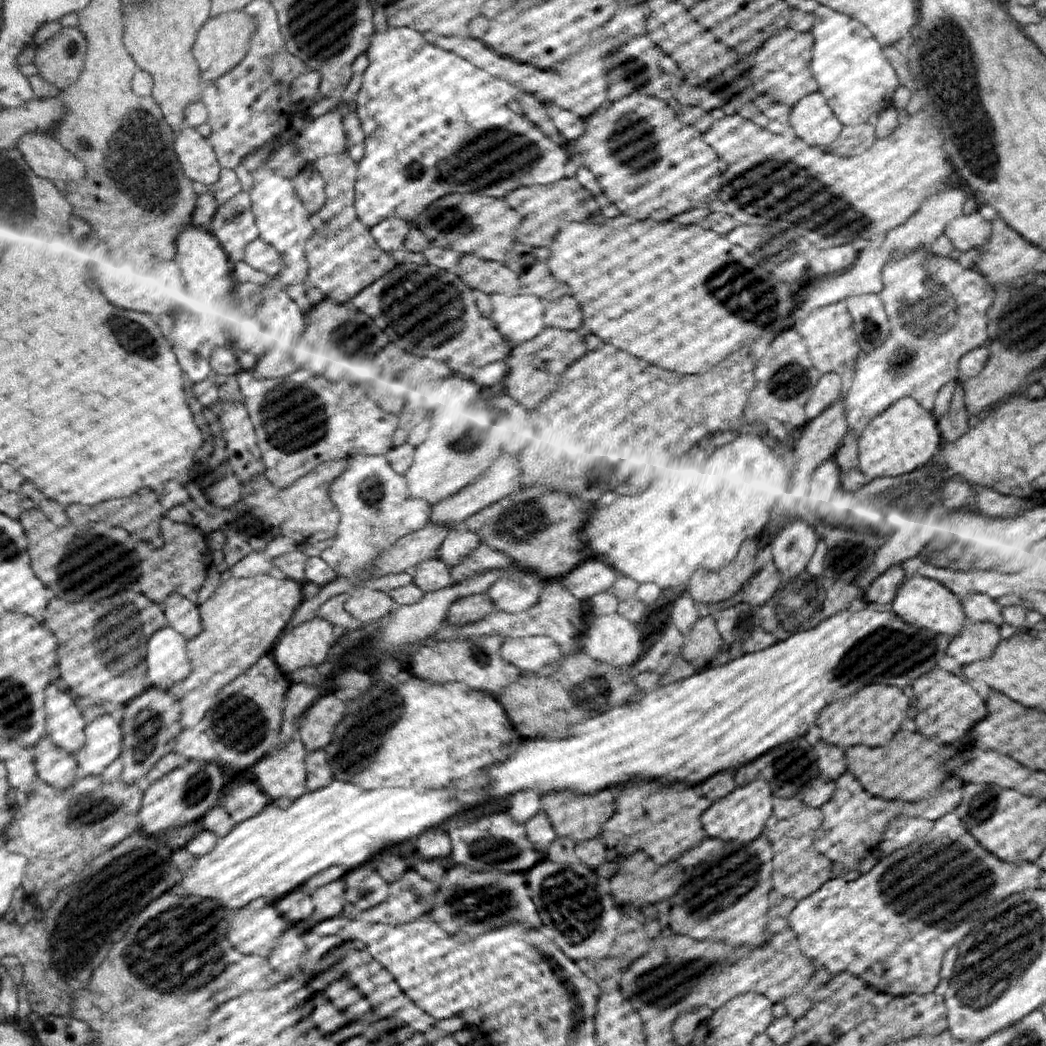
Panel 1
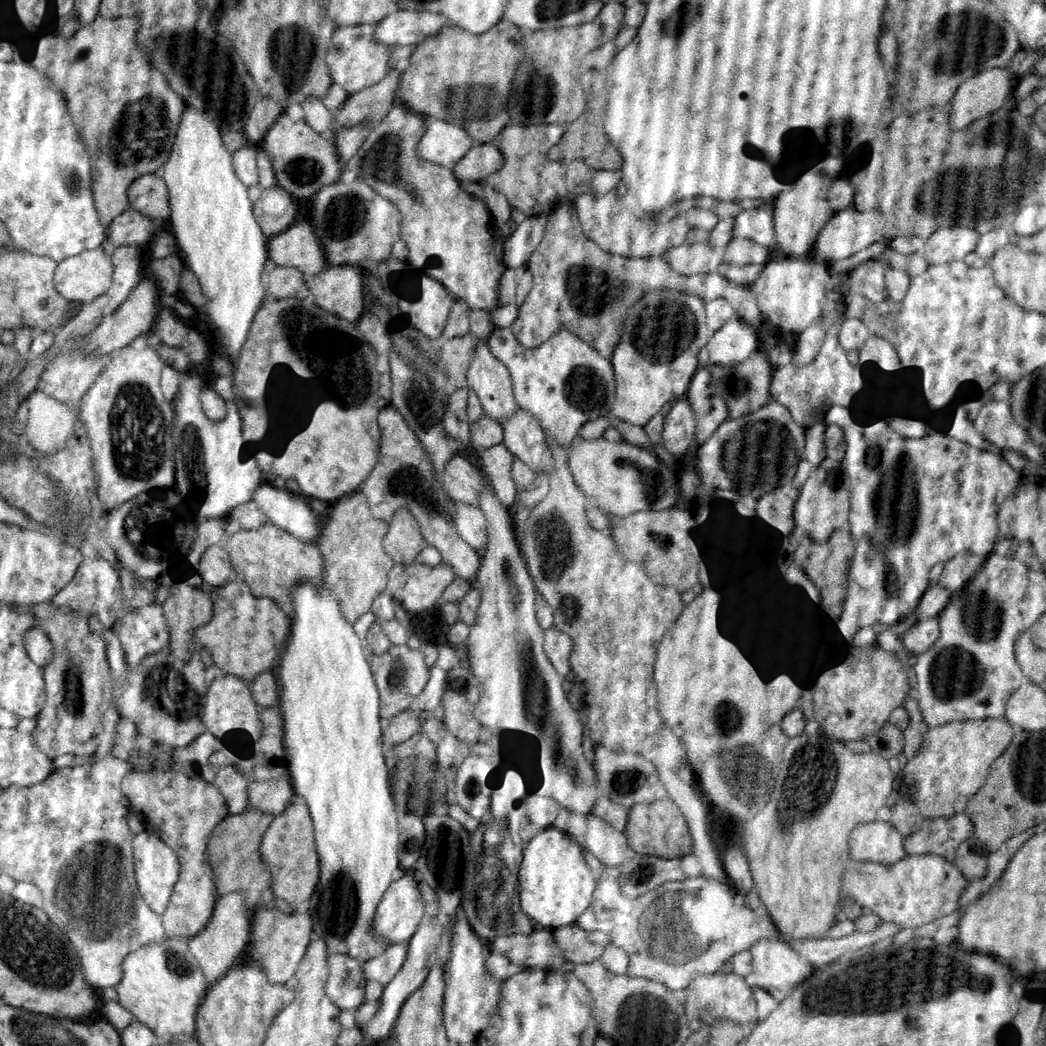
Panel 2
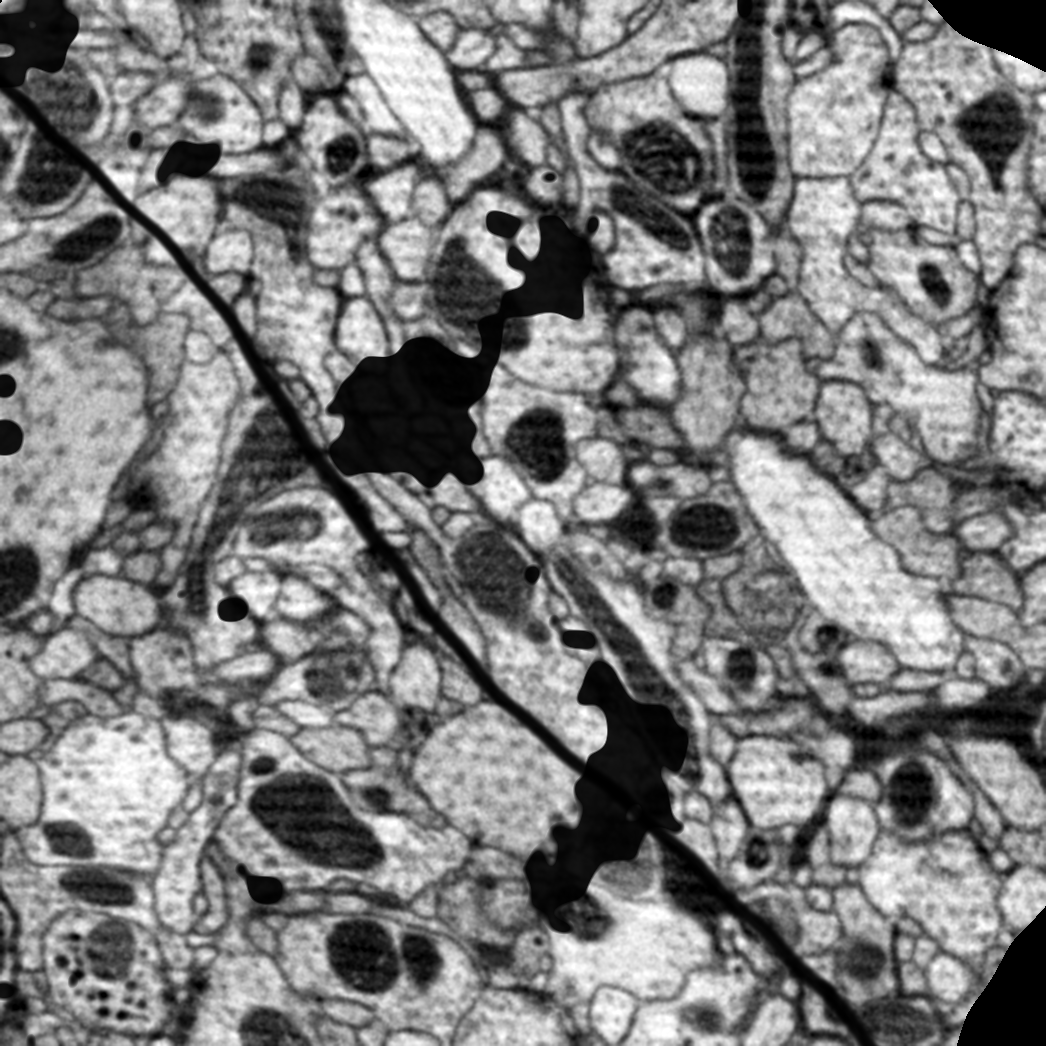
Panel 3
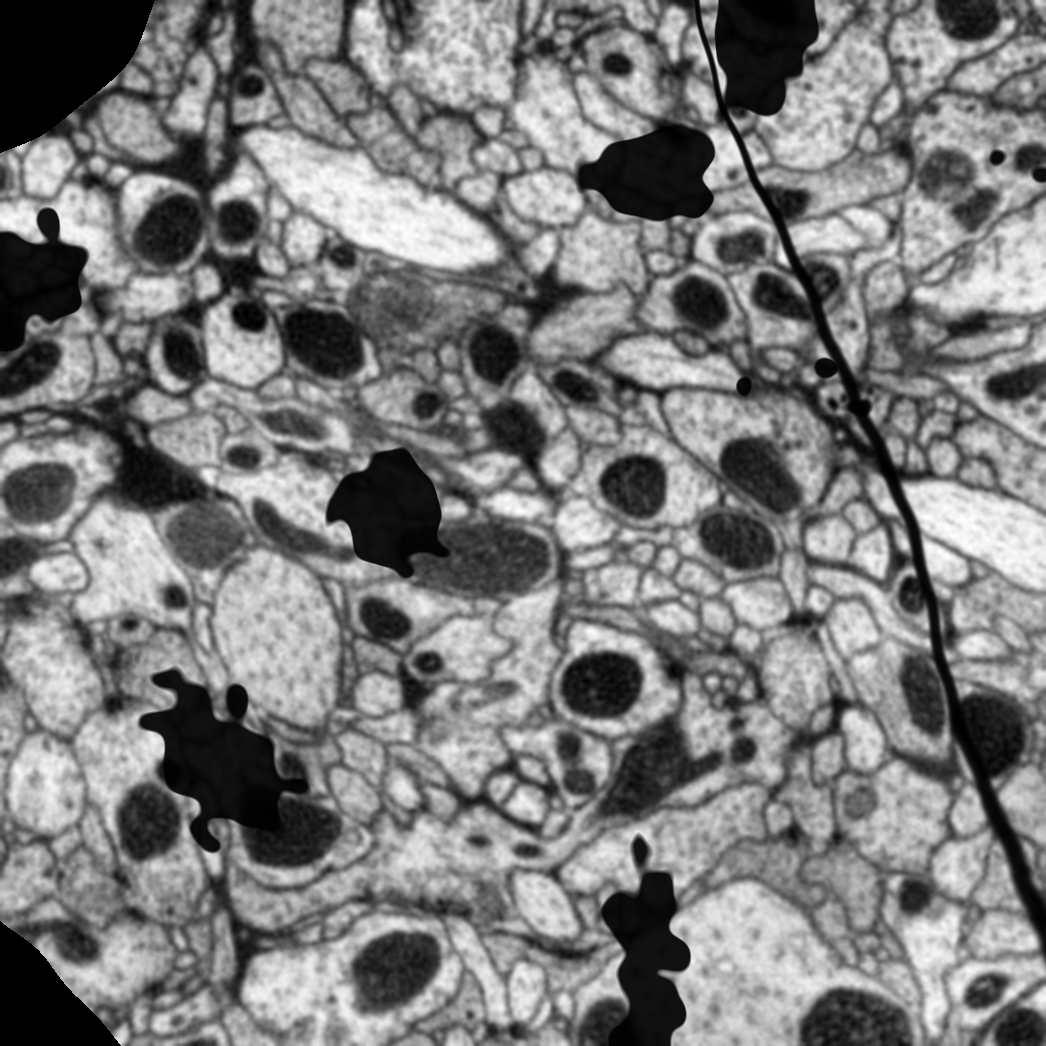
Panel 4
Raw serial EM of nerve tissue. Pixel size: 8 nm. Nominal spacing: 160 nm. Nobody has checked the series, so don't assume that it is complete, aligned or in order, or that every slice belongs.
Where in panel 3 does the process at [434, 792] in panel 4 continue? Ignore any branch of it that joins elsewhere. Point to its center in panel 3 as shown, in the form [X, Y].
[257, 665]

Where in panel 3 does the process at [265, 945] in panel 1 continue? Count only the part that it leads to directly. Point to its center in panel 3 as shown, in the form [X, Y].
[440, 27]

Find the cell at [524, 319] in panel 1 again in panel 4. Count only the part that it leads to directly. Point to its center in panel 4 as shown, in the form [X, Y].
[376, 694]

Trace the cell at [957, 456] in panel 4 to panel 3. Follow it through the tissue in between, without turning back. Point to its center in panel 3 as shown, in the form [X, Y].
[472, 47]

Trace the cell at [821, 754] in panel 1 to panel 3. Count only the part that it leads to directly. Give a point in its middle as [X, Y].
[868, 492]

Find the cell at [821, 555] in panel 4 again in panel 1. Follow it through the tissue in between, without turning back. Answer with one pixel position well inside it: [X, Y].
[315, 730]

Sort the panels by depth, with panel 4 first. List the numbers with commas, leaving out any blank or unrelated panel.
4, 3, 2, 1

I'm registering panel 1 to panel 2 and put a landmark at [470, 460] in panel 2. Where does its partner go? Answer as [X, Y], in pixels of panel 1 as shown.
[458, 578]

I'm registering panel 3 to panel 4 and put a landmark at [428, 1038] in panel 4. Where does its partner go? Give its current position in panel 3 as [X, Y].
[30, 759]

